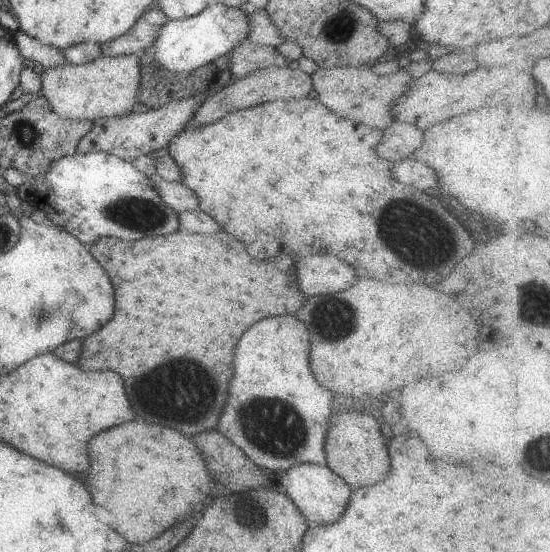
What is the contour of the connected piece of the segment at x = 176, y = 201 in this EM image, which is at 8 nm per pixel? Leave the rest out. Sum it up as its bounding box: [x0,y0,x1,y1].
[150,176,199,216]

